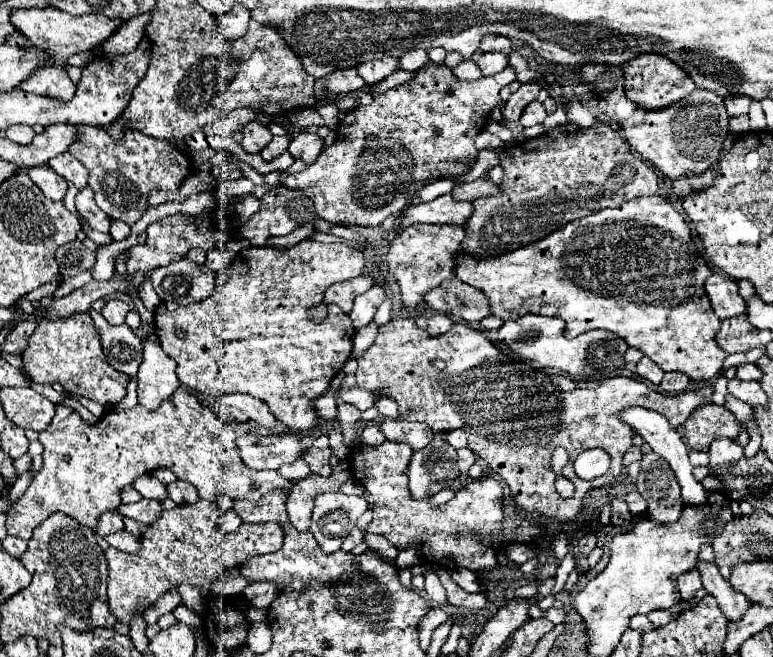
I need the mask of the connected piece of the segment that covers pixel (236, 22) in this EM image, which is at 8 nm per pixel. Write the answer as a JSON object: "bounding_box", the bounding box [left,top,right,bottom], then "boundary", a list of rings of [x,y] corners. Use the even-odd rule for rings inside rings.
{"bounding_box":[219,4,251,40],"boundary":[[[235,4],[225,16],[219,16],[219,32],[227,40],[241,38],[247,32],[249,18],[251,18],[249,16],[249,10],[243,4]]]}

